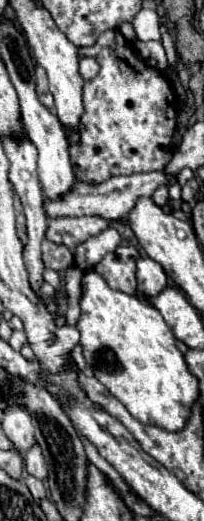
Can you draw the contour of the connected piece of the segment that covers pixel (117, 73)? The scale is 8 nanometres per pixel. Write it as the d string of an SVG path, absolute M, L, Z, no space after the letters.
M118 30L100 34L94 46L80 48L80 56L94 56L100 62L100 72L96 78L84 84L82 138L78 144L70 146L70 156L76 164L76 178L88 184L98 184L112 176L162 170L172 158L172 136L176 126L174 92L168 84L168 78L138 58L132 44Z

